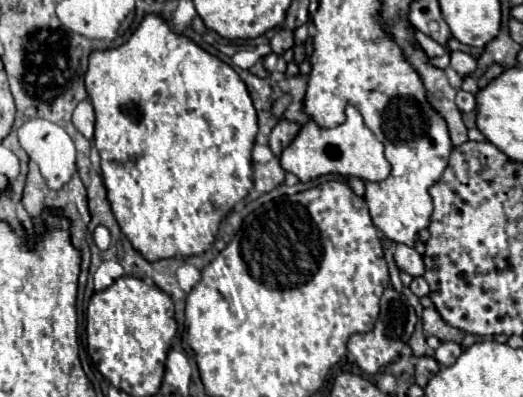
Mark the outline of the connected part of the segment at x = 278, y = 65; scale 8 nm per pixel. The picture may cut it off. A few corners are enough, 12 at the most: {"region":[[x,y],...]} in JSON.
{"region":[[268,53],[264,57],[266,71],[286,71],[286,61],[276,55]]}

